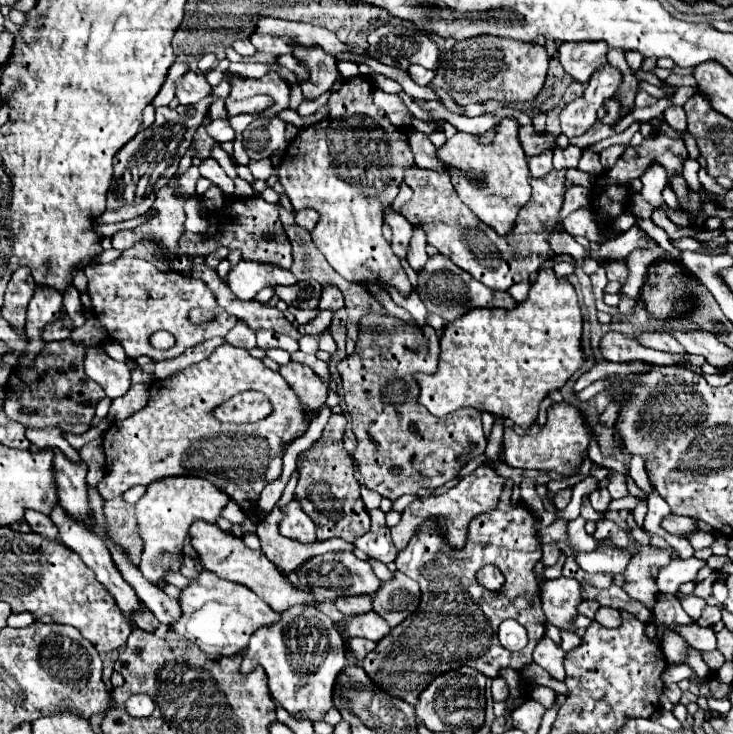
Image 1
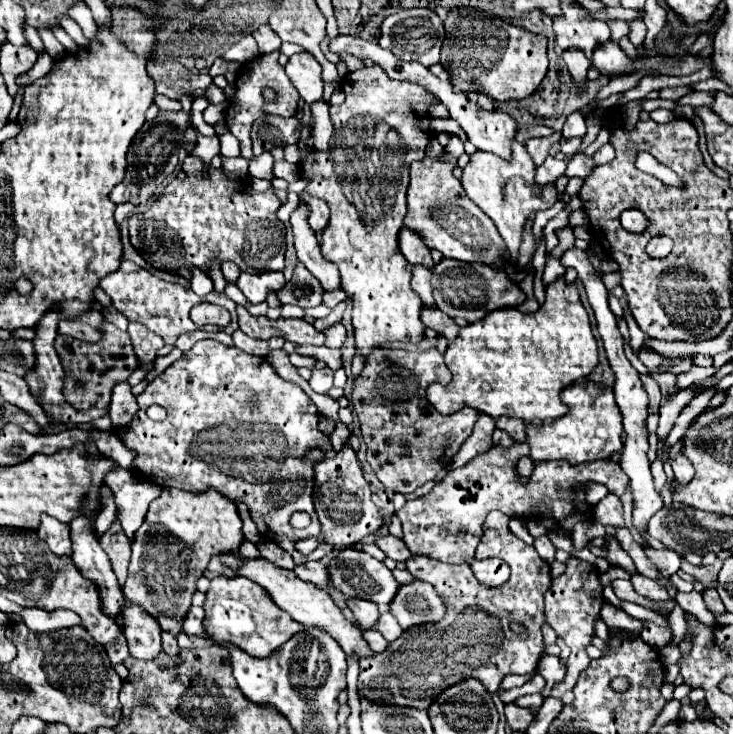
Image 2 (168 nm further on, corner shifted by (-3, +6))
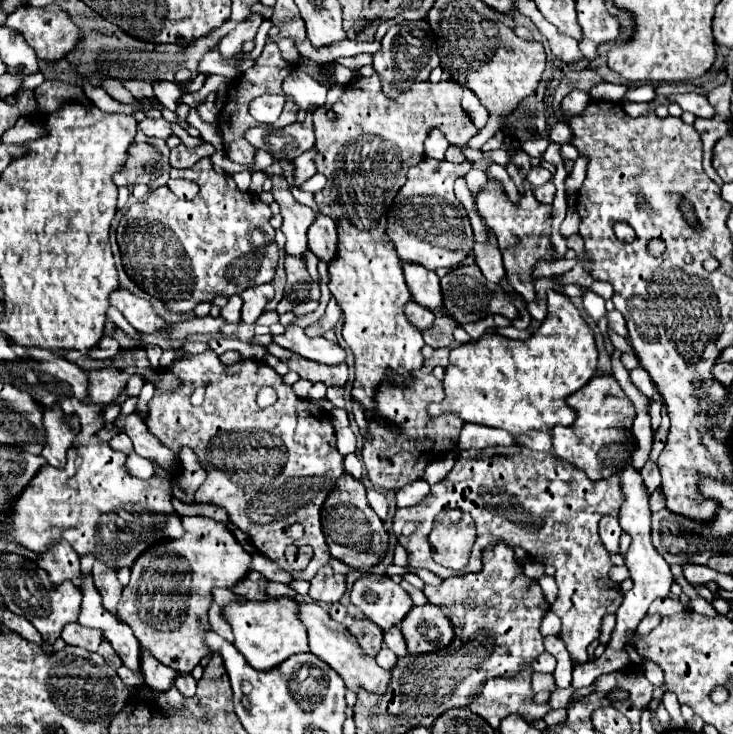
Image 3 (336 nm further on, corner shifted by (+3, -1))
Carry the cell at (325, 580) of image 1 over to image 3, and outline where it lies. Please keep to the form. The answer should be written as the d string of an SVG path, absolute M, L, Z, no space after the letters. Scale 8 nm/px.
M365 574L351 590L353 604L383 630L399 624L413 606L409 594L389 576Z

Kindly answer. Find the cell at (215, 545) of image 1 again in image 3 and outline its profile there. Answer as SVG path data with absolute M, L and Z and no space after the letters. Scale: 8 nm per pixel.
M299 602L299 618L301 622L305 622L305 628L309 632L309 650L319 658L323 658L323 662L327 662L343 678L347 690L355 692L357 688L363 686L371 692L379 692L379 694L385 692L391 678L389 670L377 666L375 658L369 658L369 654L365 654L361 646L357 646L357 640L353 638L353 634L349 634L345 624L335 622L329 616L329 612L315 602Z

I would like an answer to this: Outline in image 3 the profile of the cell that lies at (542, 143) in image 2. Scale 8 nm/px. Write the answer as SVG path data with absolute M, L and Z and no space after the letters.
M531 166L527 178L529 178L529 182L531 182L533 186L541 186L541 184L545 184L547 180L551 180L551 172L549 172L547 168L543 168L543 166Z

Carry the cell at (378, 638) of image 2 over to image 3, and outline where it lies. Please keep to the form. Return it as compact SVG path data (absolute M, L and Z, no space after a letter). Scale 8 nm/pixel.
M381 648L379 652L377 652L377 656L375 656L375 660L377 660L377 664L381 666L381 668L385 668L385 670L389 670L389 668L393 668L395 666L395 662L397 662L397 656L389 650L389 648Z

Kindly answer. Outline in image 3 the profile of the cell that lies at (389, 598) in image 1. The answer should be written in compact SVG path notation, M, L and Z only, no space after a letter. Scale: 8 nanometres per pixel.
M435 604L413 606L413 610L409 610L405 616L405 622L401 622L401 632L405 636L409 654L439 650L455 636L449 618Z

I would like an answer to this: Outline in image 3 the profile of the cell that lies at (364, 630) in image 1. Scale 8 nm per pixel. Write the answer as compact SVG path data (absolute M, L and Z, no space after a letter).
M391 626L389 630L383 632L383 642L389 650L393 650L397 656L403 656L407 652L405 648L405 640L403 640L403 634L399 630L399 626Z

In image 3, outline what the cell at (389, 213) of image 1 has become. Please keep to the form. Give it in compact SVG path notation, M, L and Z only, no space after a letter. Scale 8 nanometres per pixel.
M403 262L403 272L413 300L421 306L431 308L433 312L443 312L443 298L437 274L433 270L425 270L423 266L413 266L413 262Z

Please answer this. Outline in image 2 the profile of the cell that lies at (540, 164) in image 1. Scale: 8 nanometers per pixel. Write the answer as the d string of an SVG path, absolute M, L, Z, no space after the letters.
M549 155L547 159L545 159L545 163L541 165L541 167L537 167L537 183L539 185L551 185L551 183L555 183L561 175L565 175L565 167L567 167L567 163L565 161L559 161L559 159L555 159L553 155Z

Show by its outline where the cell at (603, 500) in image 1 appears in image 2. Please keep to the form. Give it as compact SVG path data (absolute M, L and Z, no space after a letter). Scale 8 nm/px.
M609 493L605 499L601 499L593 509L593 517L601 525L623 527L623 505L621 505L619 497Z

